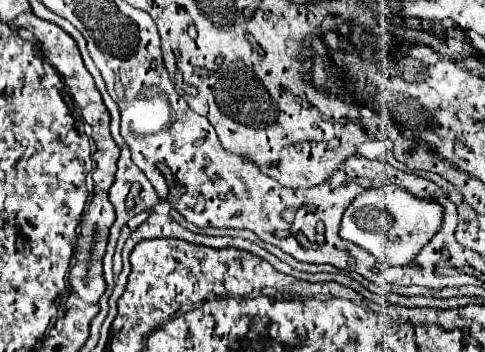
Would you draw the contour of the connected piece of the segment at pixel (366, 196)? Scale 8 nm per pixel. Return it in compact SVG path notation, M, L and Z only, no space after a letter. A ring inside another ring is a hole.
M384 185L380 189L372 187L358 195L344 211L340 237L362 247L384 265L404 267L440 231L442 219L444 209L440 203L422 201L396 185Z

